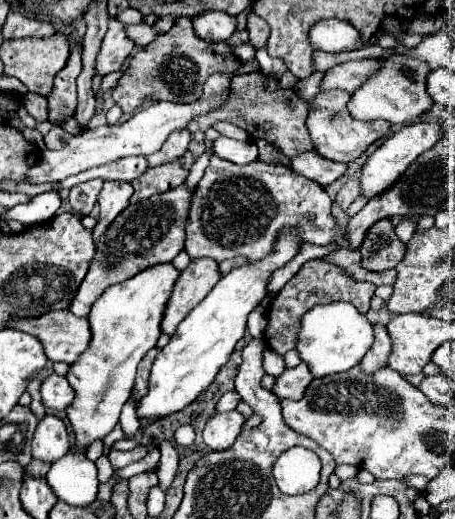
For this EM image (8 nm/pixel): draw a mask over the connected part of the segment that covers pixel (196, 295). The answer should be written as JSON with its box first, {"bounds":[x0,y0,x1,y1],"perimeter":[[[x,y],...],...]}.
{"bounds":[163,258,219,334],"perimeter":[[[197,258],[181,272],[179,282],[175,282],[175,290],[167,302],[163,332],[173,334],[179,322],[211,292],[211,288],[219,282],[219,262],[213,258]]]}

